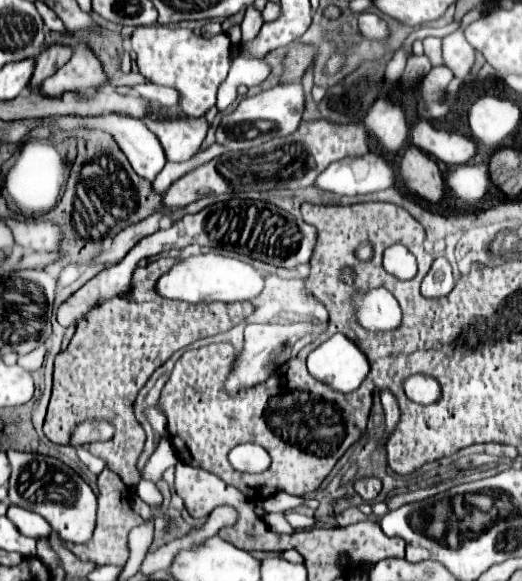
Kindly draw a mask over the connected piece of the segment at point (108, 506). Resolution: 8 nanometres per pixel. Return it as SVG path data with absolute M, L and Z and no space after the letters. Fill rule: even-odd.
M104 469L98 475L98 489L100 489L98 523L96 523L96 531L94 531L92 539L84 545L66 545L66 547L82 561L92 561L96 565L124 565L128 559L128 533L142 519L128 507L128 499L126 499L128 489L114 471Z

